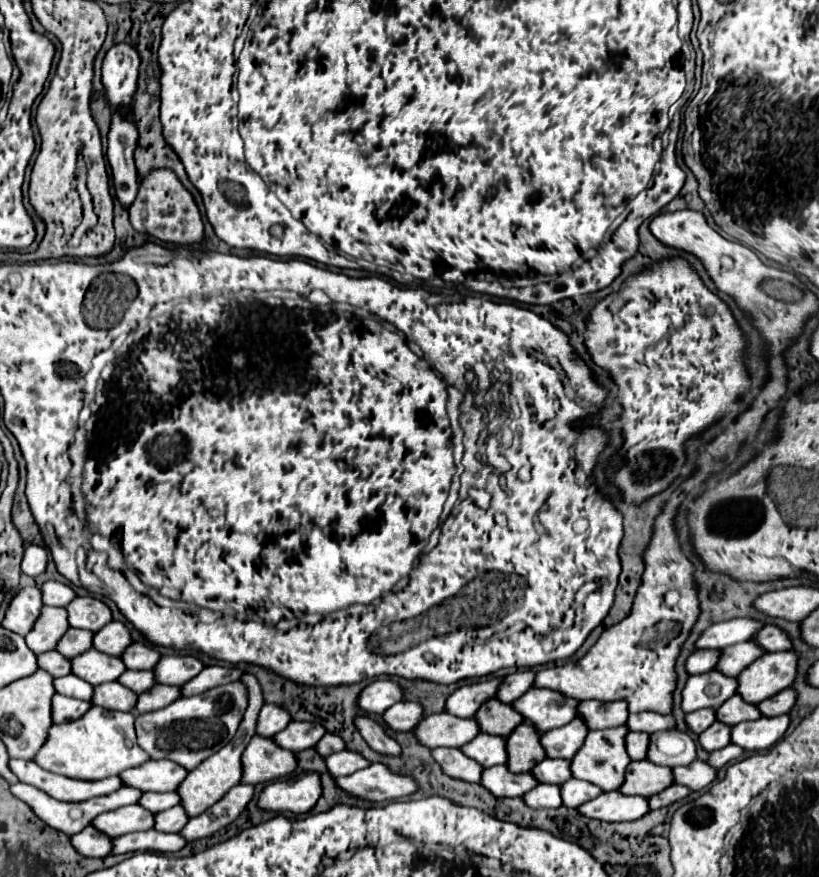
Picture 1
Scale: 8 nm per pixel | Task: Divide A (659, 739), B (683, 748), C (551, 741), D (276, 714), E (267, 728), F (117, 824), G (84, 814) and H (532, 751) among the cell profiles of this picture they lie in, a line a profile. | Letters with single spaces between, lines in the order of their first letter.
A B
C
D E
F
G
H

